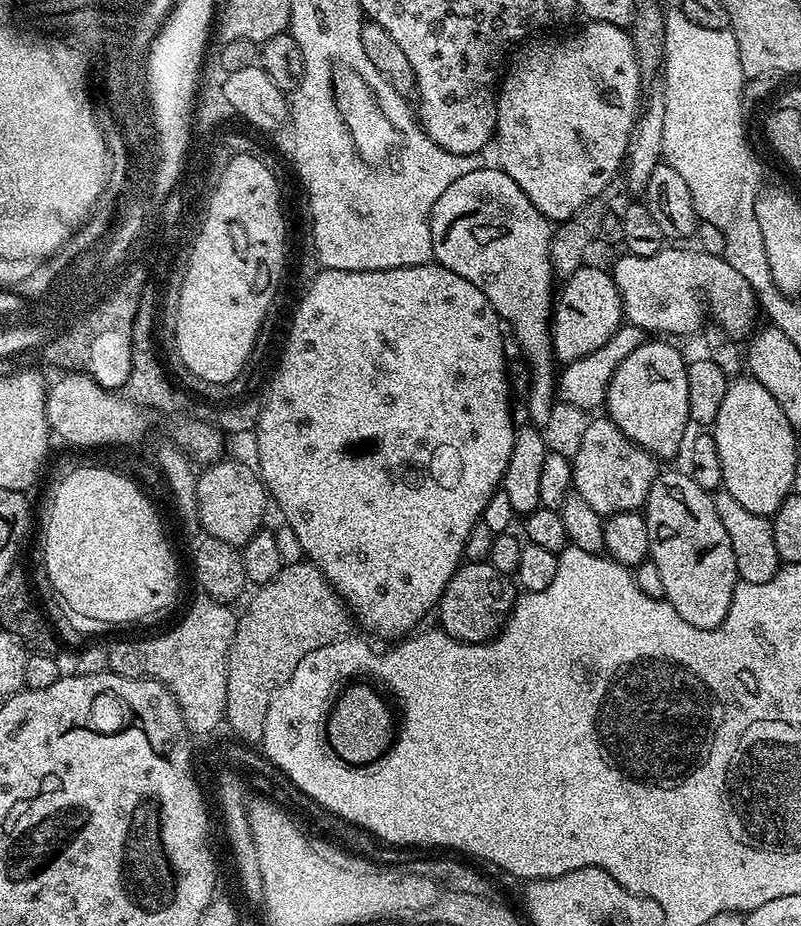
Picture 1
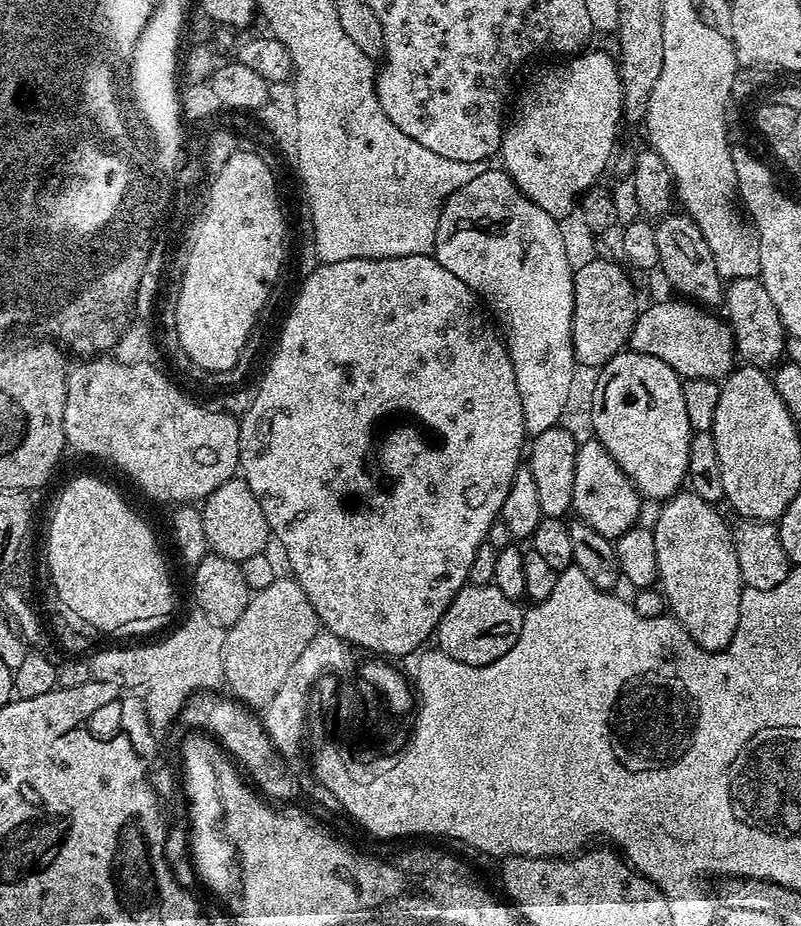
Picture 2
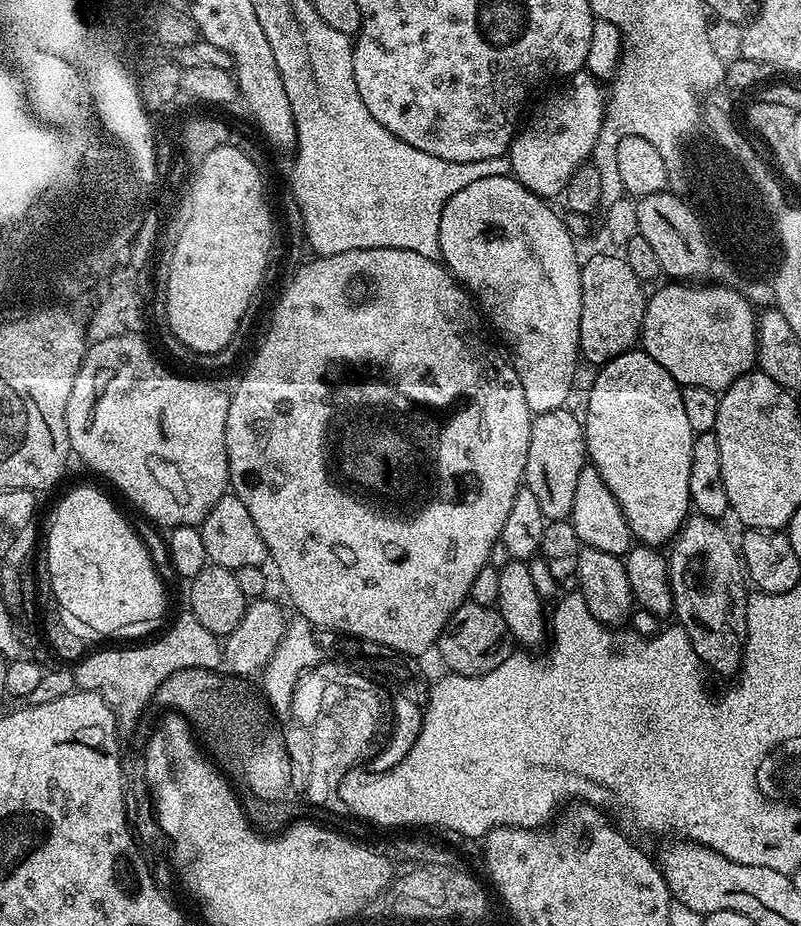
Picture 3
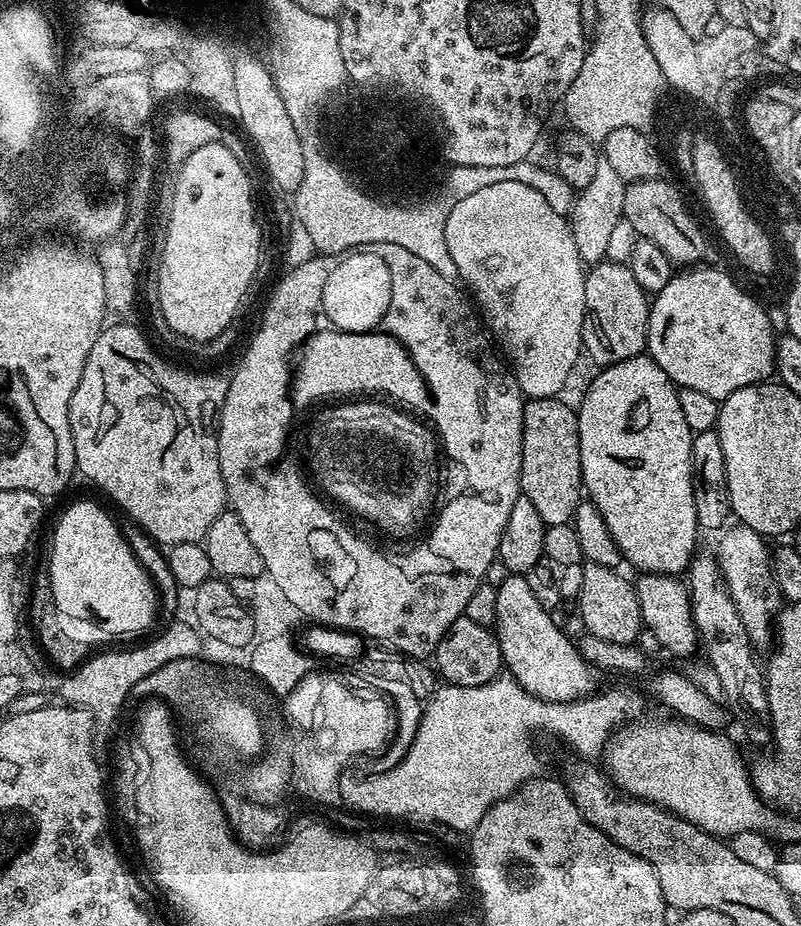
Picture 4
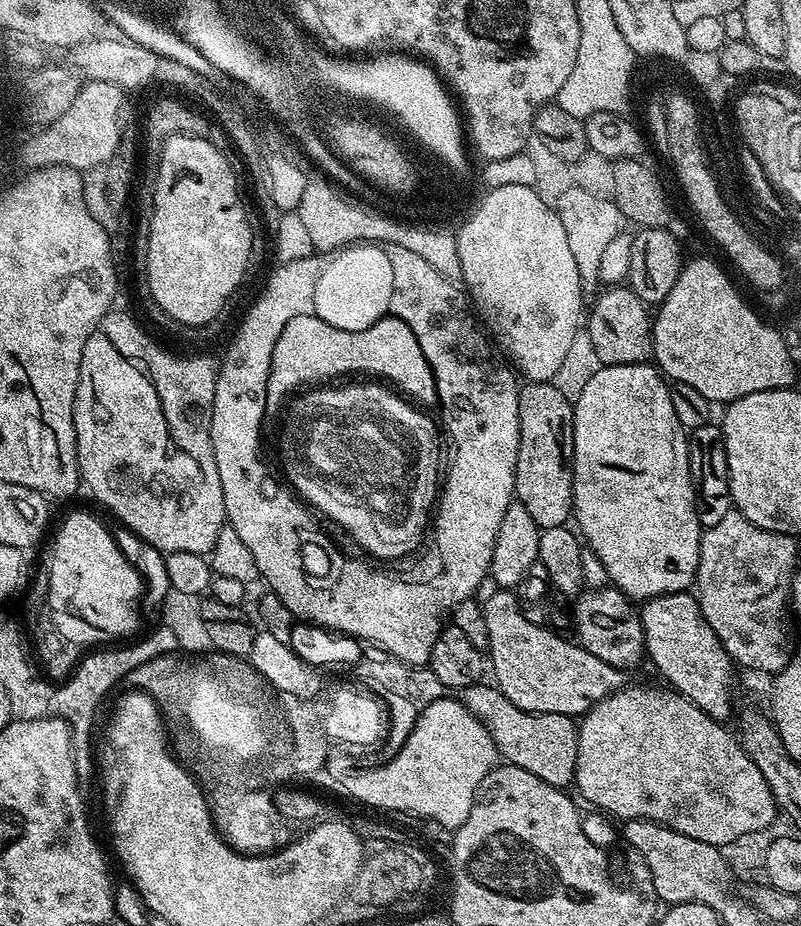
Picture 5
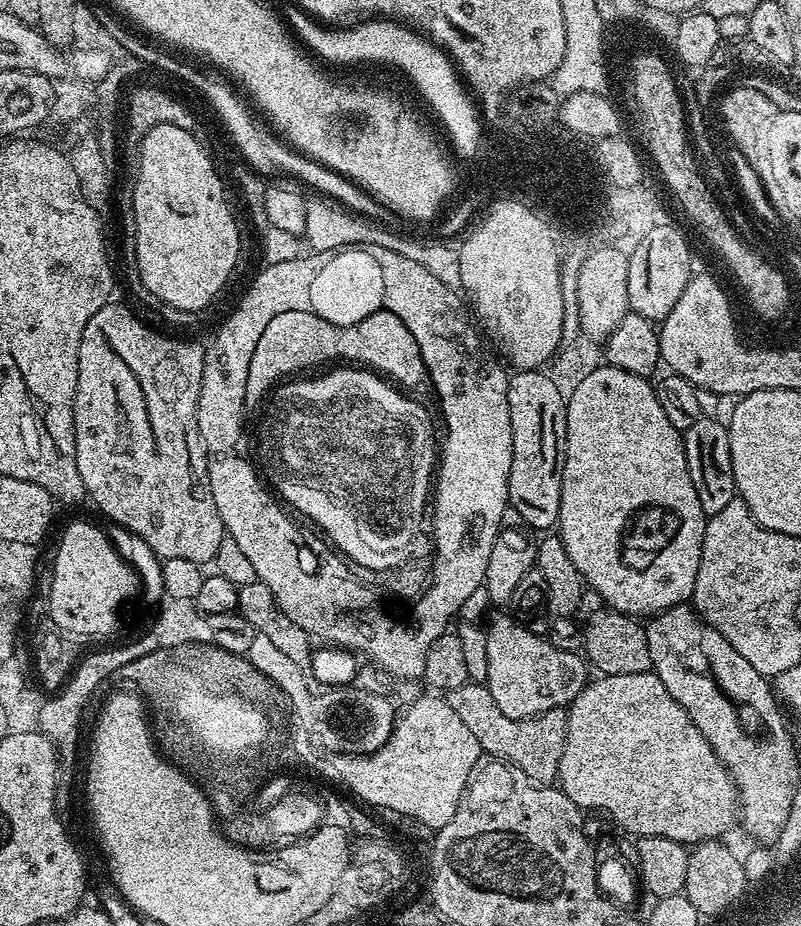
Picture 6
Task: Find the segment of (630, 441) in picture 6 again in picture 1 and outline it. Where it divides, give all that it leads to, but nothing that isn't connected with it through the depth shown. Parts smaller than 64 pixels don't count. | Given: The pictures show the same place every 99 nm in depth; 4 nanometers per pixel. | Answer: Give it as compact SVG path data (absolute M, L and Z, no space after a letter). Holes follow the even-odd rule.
M652 338L639 344L634 354L614 370L606 397L607 418L624 432L626 438L656 458L672 456L679 448L681 451L686 440L684 431L690 428L686 402L686 356L672 344L675 343L664 338Z

